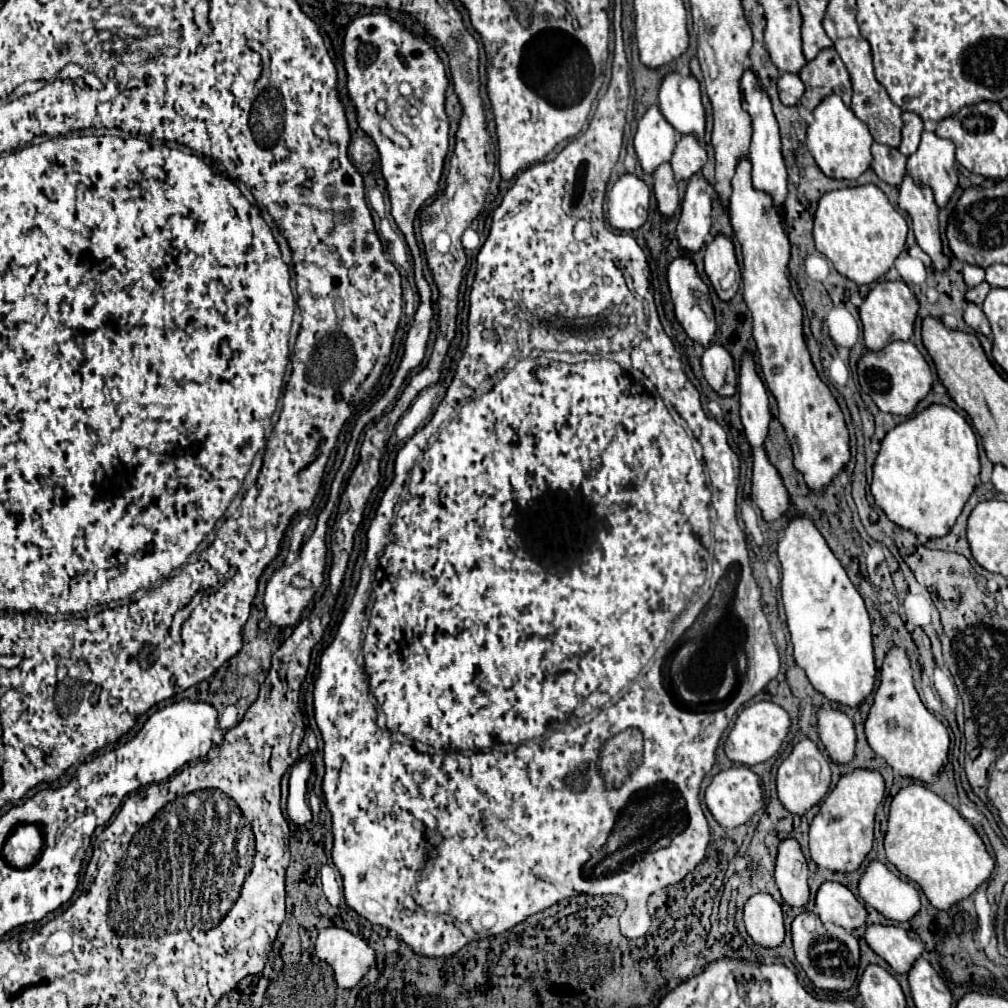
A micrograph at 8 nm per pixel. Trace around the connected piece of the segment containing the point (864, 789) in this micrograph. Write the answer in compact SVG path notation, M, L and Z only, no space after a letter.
M853 769L841 775L835 789L825 797L809 827L809 853L817 867L847 873L855 871L873 847L875 809L885 795L885 783L875 769Z

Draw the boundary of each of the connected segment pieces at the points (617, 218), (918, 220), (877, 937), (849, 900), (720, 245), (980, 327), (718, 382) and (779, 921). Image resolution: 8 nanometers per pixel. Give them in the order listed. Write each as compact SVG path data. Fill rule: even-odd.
M625 173L607 195L607 221L619 231L635 231L647 221L649 187L635 175Z
M905 173L899 185L899 207L909 213L913 219L913 233L917 245L931 257L933 267L937 271L947 269L949 259L943 253L943 243L939 237L939 221L937 221L937 205L933 199L933 191L925 185L917 185L909 173Z
M871 923L865 929L865 941L879 957L891 965L895 973L907 973L925 949L915 931L907 931L899 925Z
M825 881L815 895L815 911L823 923L839 925L847 931L865 925L867 911L861 901L841 883Z
M723 235L713 237L713 241L707 243L707 247L705 247L705 273L707 273L711 285L721 301L731 301L739 289L739 281L735 281L727 291L721 289L721 279L729 271L739 273L733 243Z
M967 303L965 313L963 313L963 319L965 319L965 323L967 323L973 331L979 331L979 333L983 333L985 337L991 337L989 321L987 321L987 317L985 317L985 313L981 311L979 305L975 305L975 303Z
M717 343L709 345L701 357L701 365L703 365L703 375L707 383L717 395L721 397L735 395L737 373L735 373L735 365L727 349L723 349Z
M755 893L743 907L747 933L761 947L777 947L785 937L781 905L769 893Z

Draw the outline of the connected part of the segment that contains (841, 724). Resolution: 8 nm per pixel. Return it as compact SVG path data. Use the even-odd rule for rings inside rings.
M821 705L817 709L817 729L821 743L835 763L847 763L853 759L855 729L853 721L843 711L833 709L831 705Z

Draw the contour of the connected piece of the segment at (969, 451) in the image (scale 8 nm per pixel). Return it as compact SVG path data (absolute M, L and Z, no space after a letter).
M935 403L887 431L873 463L871 493L899 527L927 539L943 537L977 487L979 471L977 437L971 425L955 409Z

